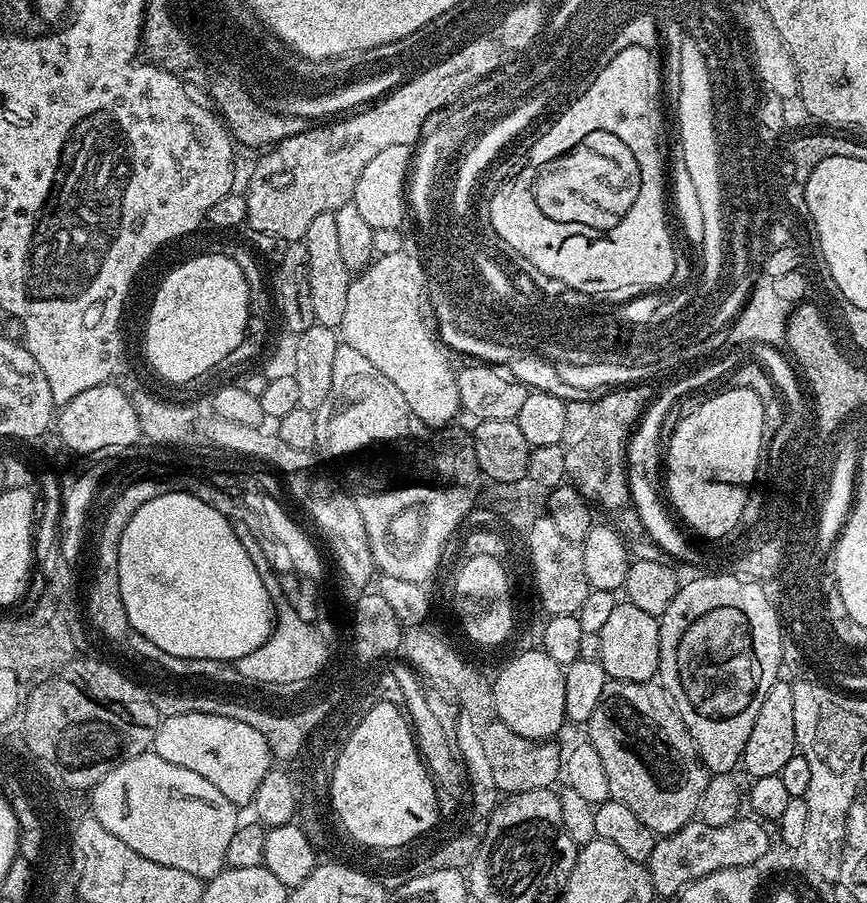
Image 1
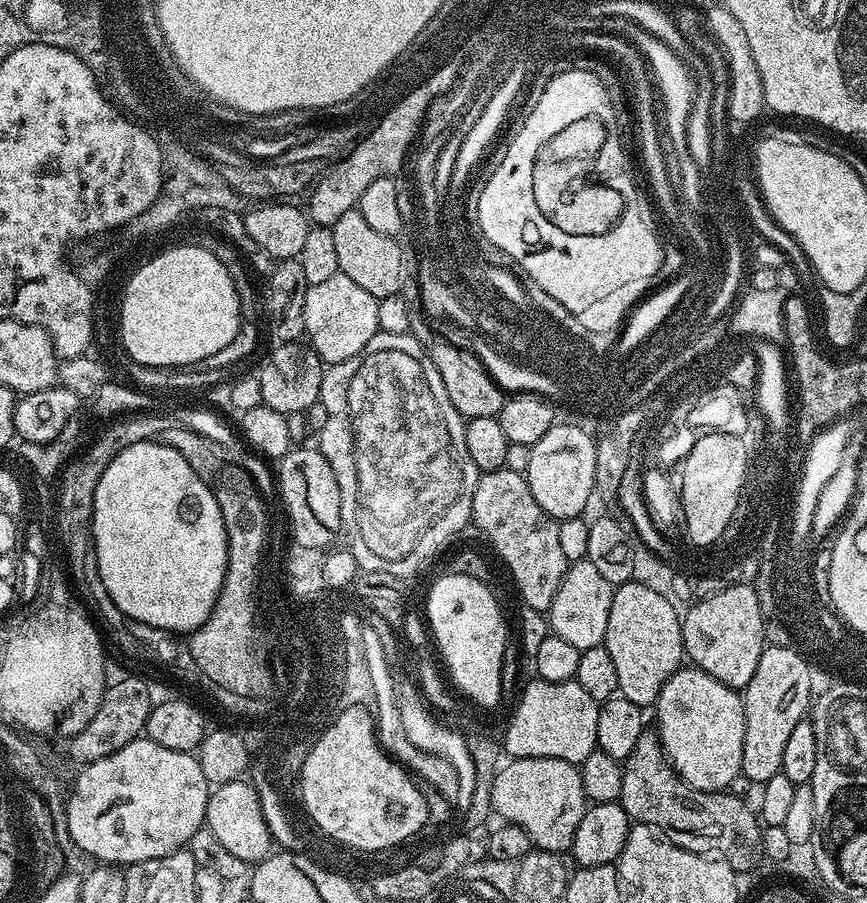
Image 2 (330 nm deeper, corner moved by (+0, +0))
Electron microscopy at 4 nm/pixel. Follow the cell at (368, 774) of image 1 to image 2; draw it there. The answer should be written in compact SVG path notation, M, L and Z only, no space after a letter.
M350 710L348 715L340 717L340 724L335 724L332 732L324 735L324 740L318 740L318 744L309 750L304 764L298 768L304 808L309 818L321 828L321 833L325 837L340 836L340 845L345 849L354 844L357 848L368 849L370 854L377 854L383 848L396 848L400 836L409 836L412 828L428 823L421 785L411 775L408 777L384 751L376 735L377 725L372 712L364 717L364 711Z

